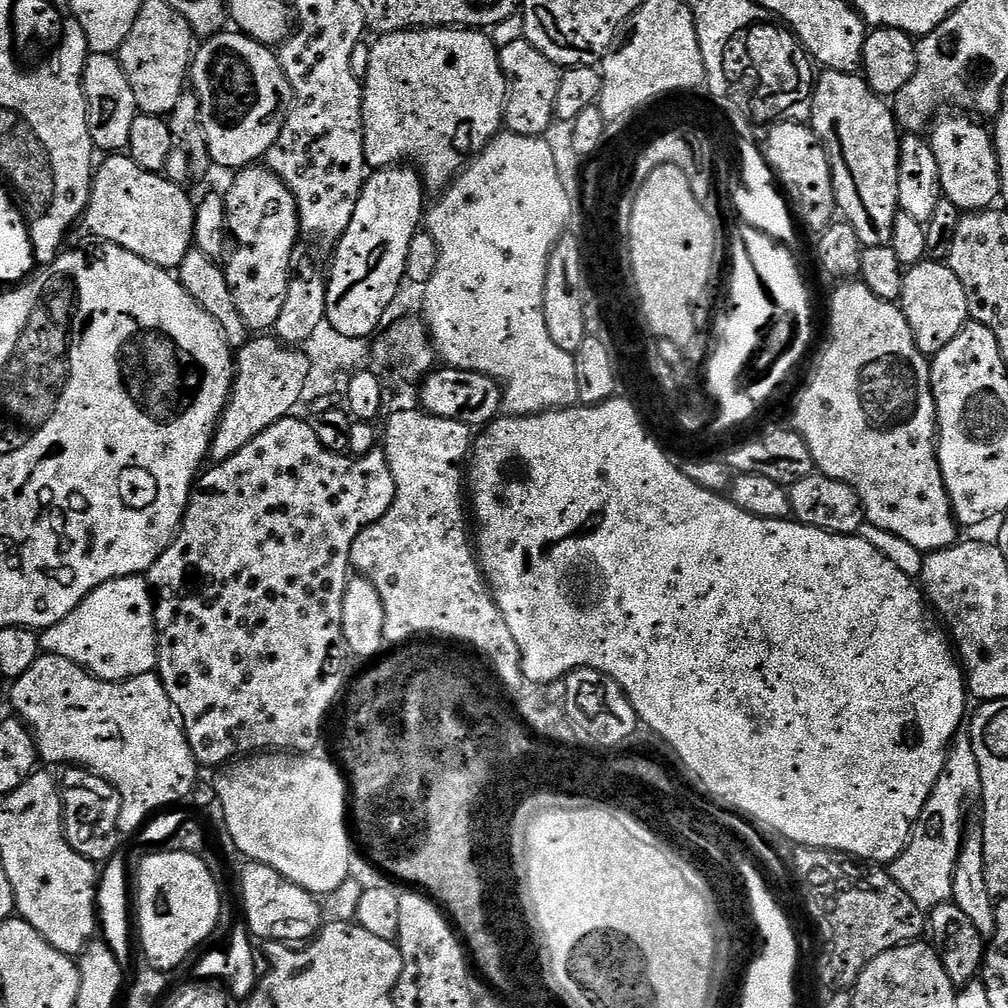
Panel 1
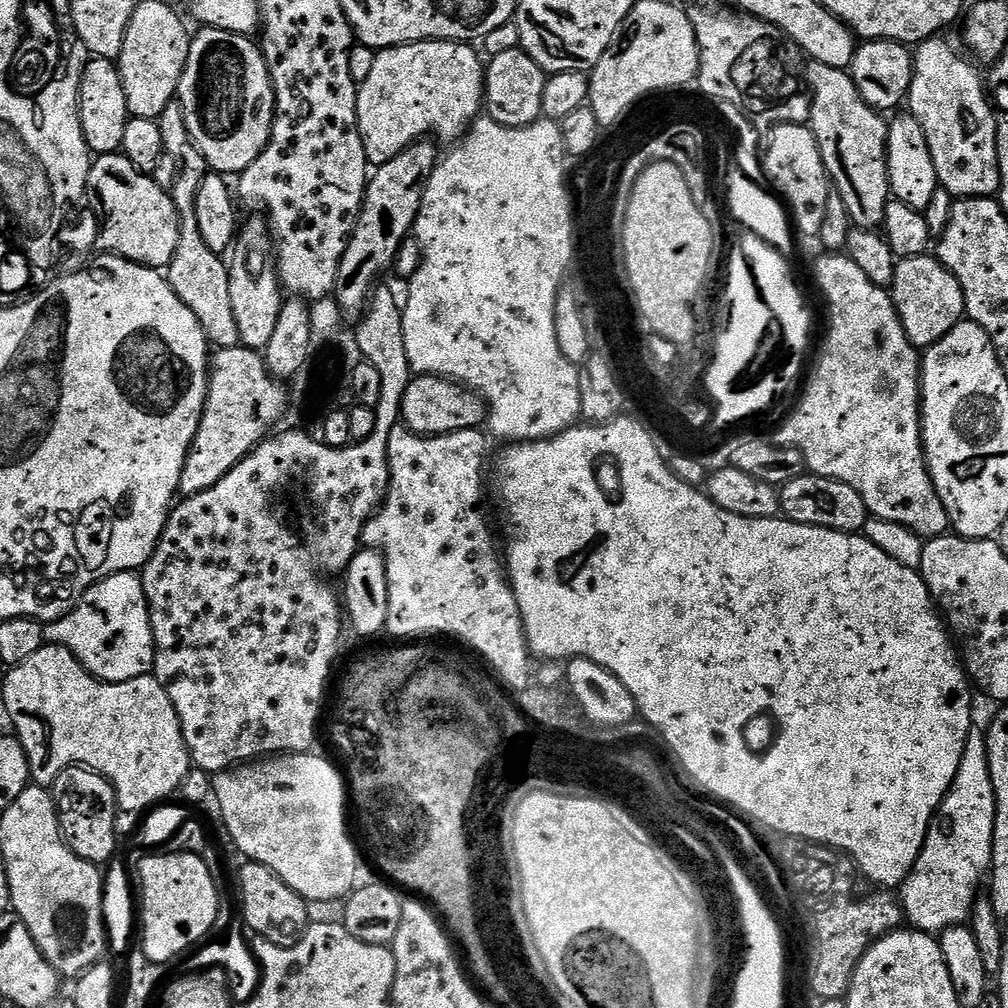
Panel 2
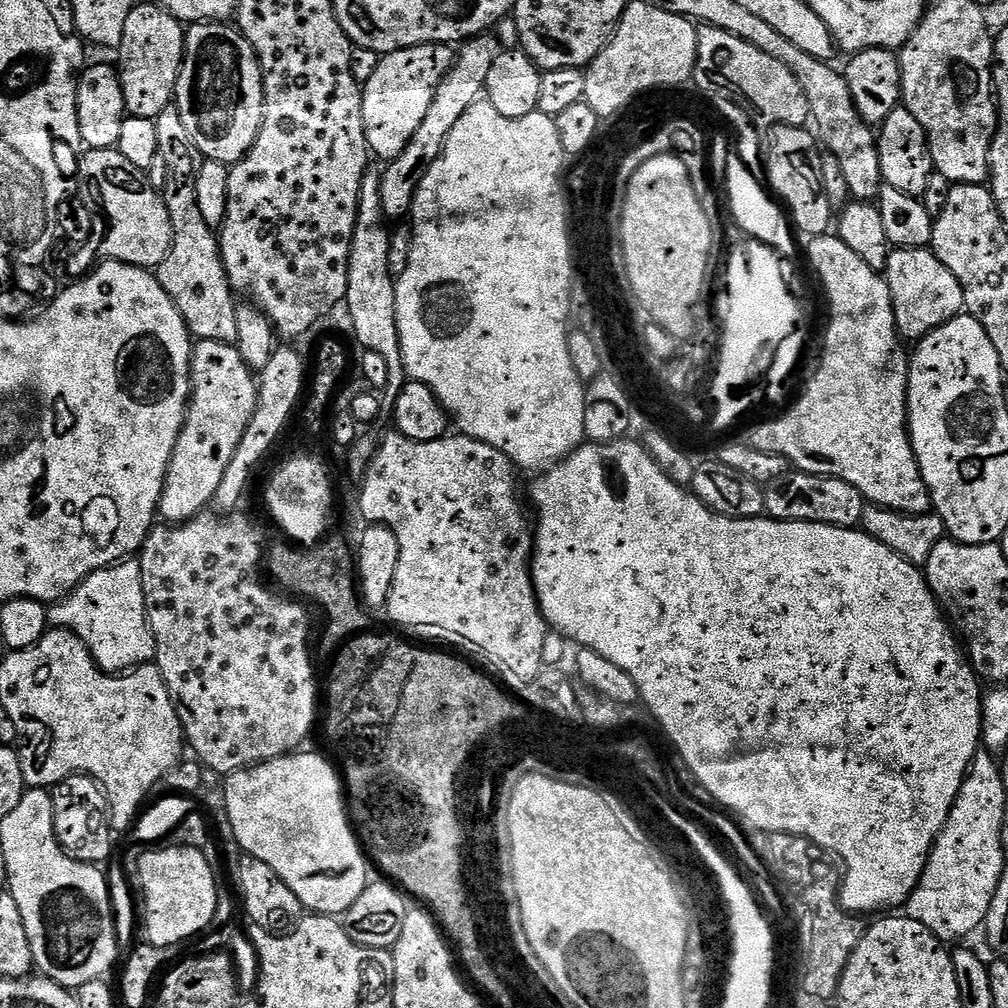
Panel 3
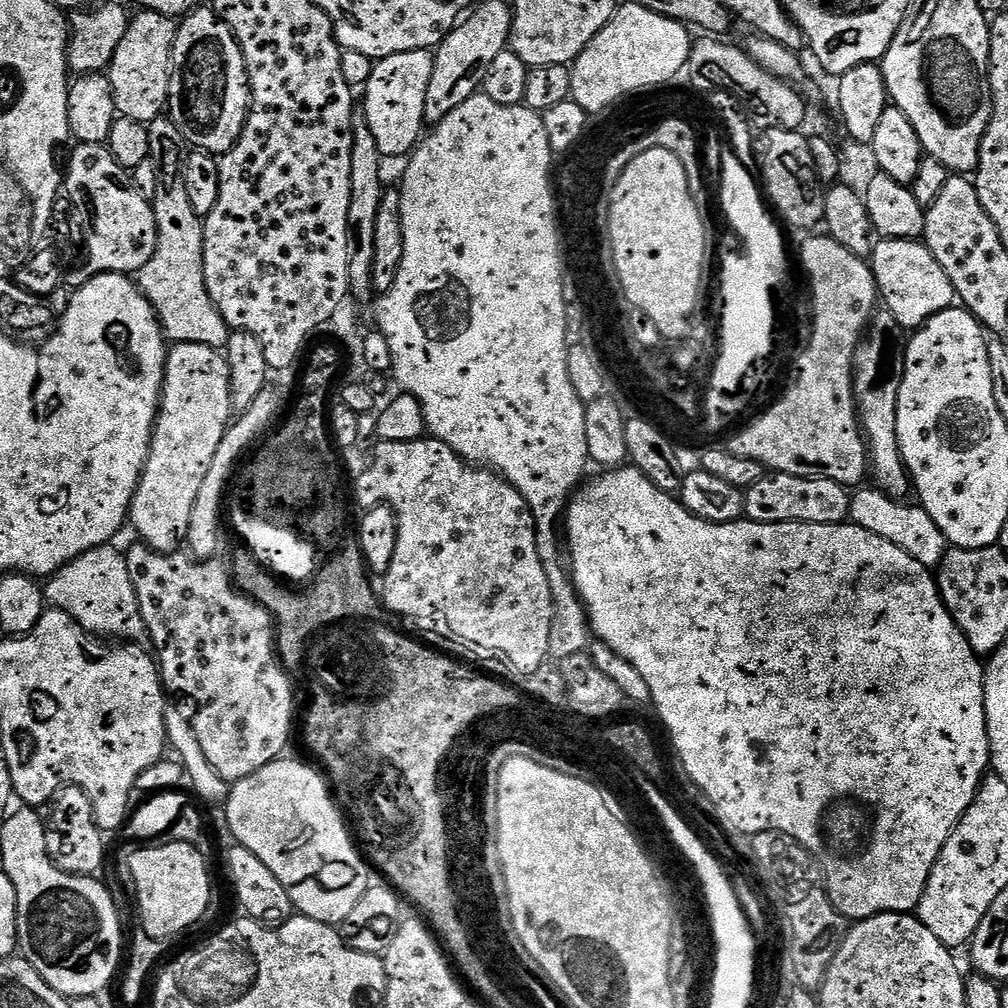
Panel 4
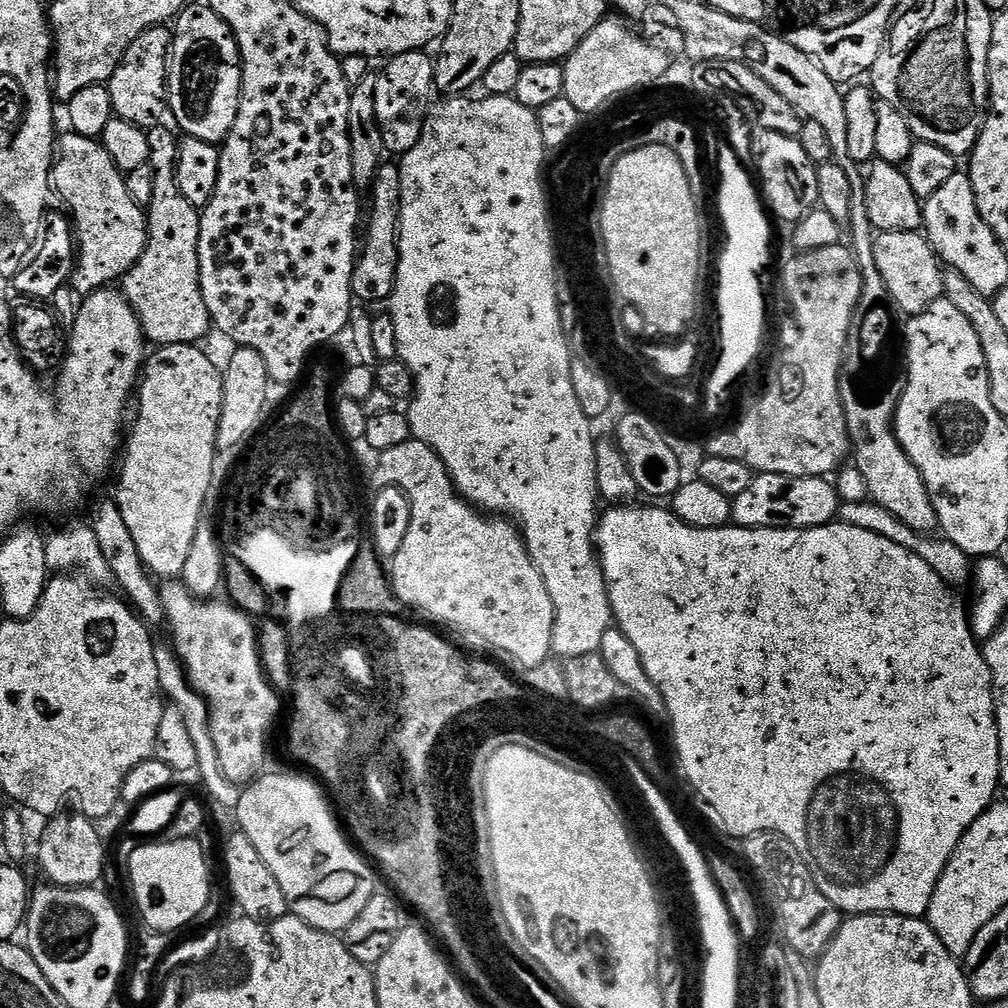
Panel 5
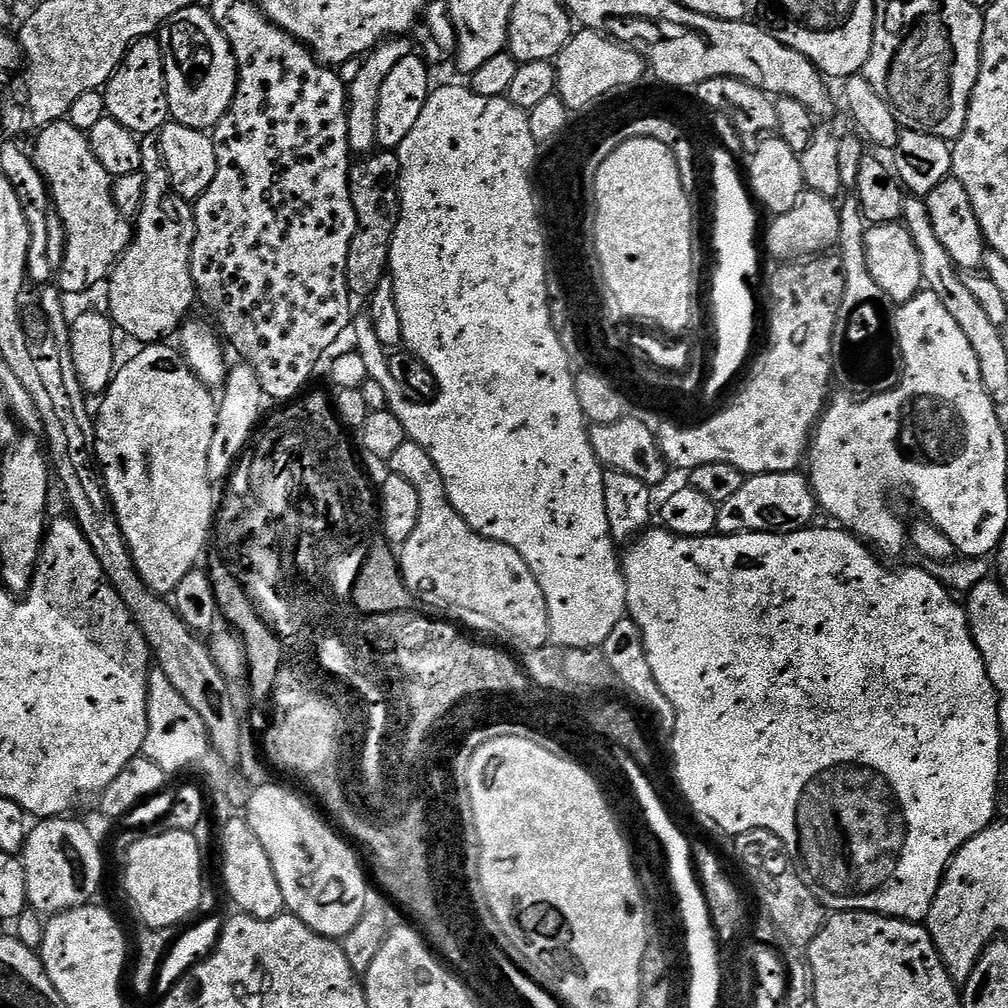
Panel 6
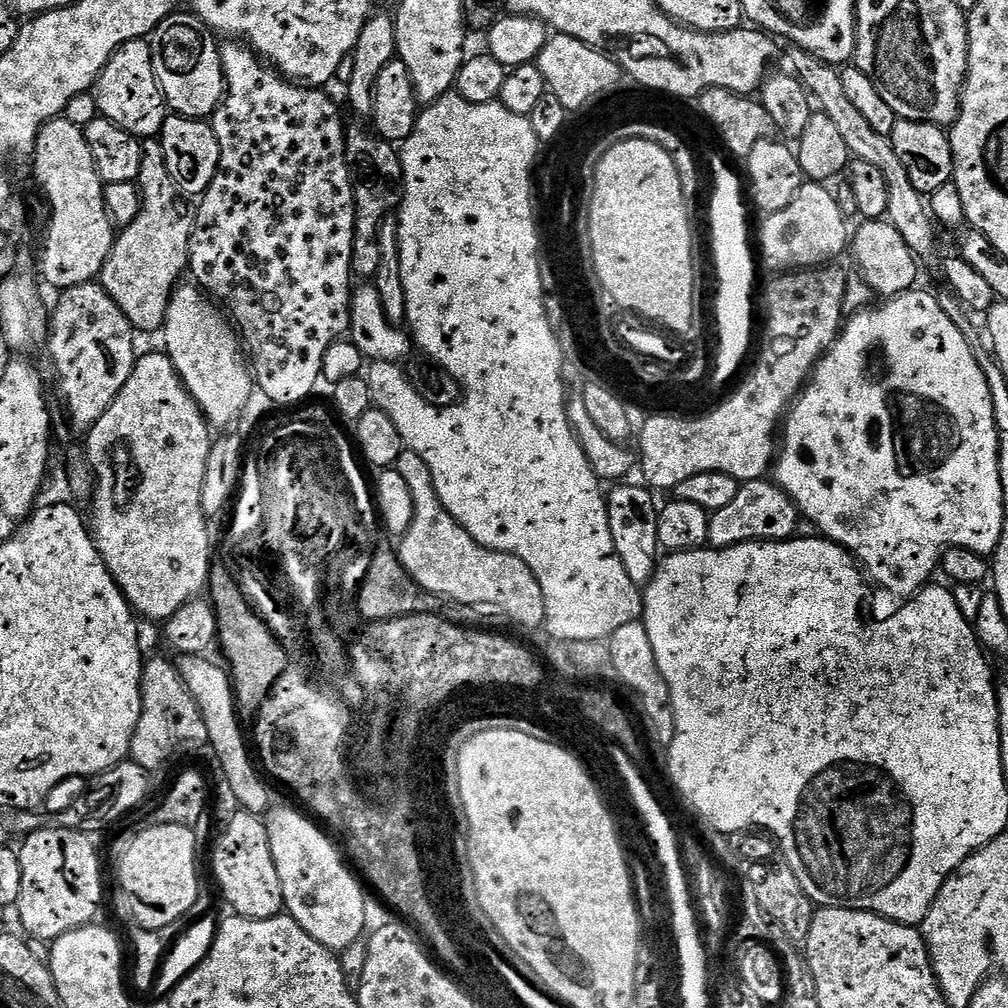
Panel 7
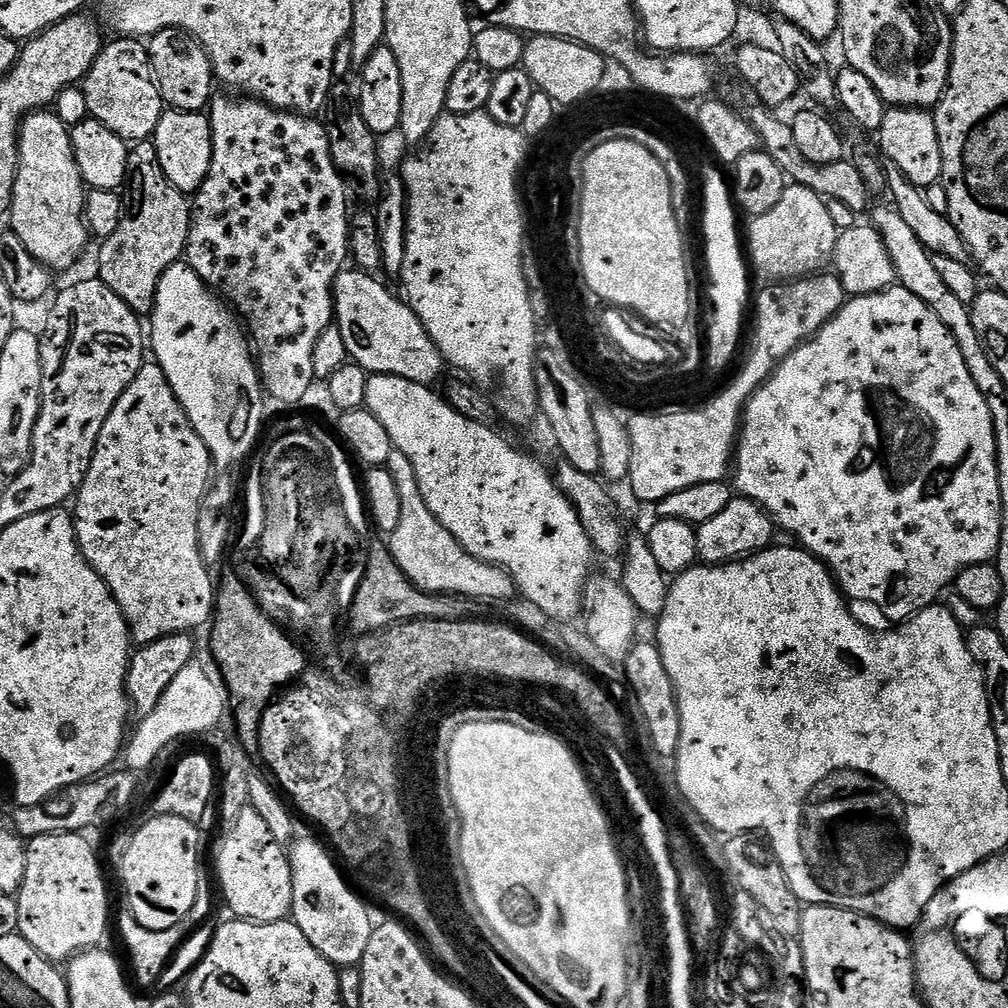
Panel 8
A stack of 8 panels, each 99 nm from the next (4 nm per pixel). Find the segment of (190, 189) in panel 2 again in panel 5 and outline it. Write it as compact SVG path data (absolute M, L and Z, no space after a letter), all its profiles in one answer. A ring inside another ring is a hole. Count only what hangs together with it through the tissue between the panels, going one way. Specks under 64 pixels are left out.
M164 127L147 129L154 174L154 198L146 206L148 244L144 247L142 258L138 258L138 262L134 262L132 269L122 277L122 291L128 305L140 320L140 329L151 343L153 340L153 345L199 345L200 339L207 332L213 331L212 319L206 310L206 298L202 298L200 285L200 212L190 202L186 202L178 186L178 136L171 127Z

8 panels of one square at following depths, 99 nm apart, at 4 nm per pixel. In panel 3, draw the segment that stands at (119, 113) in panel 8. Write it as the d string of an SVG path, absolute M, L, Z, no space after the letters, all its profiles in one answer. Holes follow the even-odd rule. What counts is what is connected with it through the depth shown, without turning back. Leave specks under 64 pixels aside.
M155 2L137 3L130 10L130 18L126 18L126 30L118 49L120 85L128 116L155 120L168 104L173 103L180 67L184 61L185 39L185 25Z

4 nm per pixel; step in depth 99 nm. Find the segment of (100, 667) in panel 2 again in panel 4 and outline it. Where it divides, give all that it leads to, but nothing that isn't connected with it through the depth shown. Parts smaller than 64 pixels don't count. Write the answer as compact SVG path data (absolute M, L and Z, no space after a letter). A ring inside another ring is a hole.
M112 544L91 548L86 554L64 564L43 585L44 599L51 607L74 618L93 637L117 636L120 642L140 642L145 639L144 623L138 606L138 594L130 580L127 555Z

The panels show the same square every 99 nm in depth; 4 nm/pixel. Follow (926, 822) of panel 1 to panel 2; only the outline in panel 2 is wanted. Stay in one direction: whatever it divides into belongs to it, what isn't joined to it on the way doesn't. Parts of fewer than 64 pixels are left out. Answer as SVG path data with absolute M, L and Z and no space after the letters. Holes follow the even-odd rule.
M973 726L952 789L932 817L918 862L914 862L912 873L904 879L898 892L907 923L913 929L939 934L955 924L964 924L971 917L978 897L976 887L992 871L995 821L996 799L988 765L986 732L983 727Z

